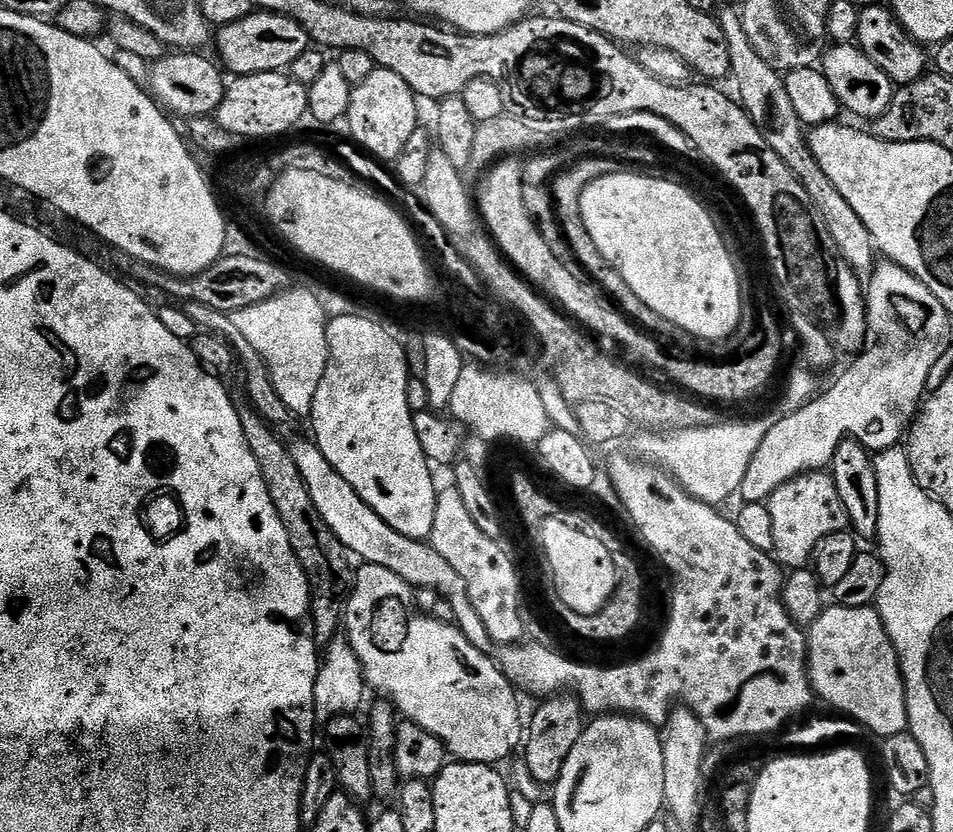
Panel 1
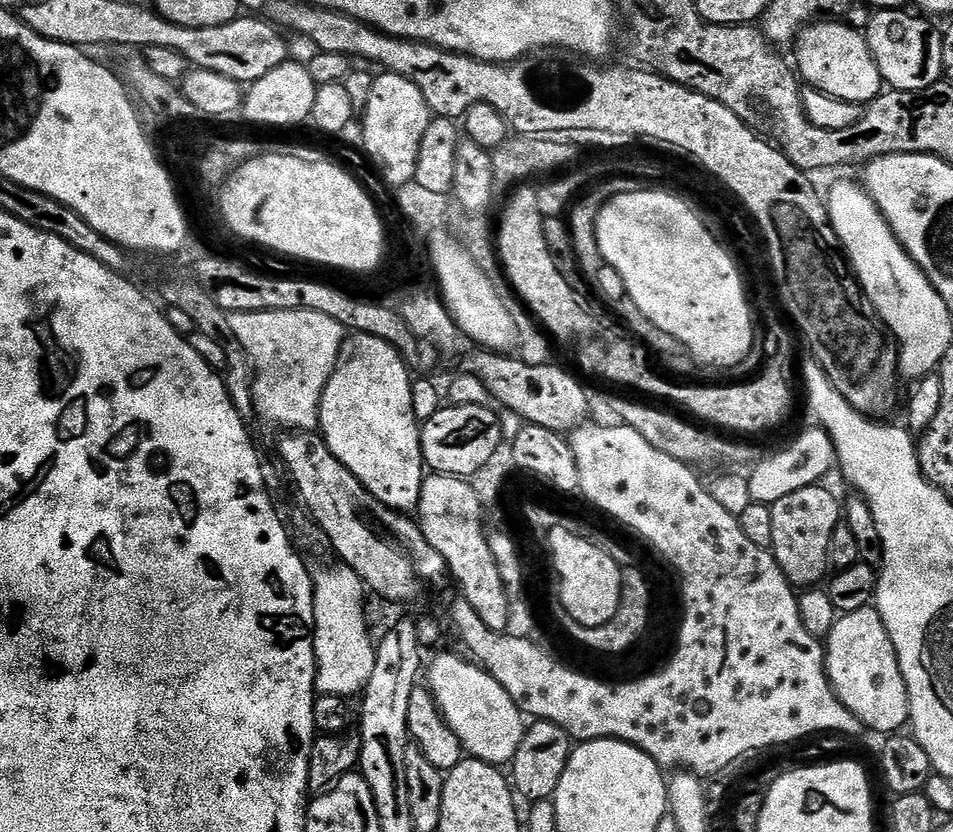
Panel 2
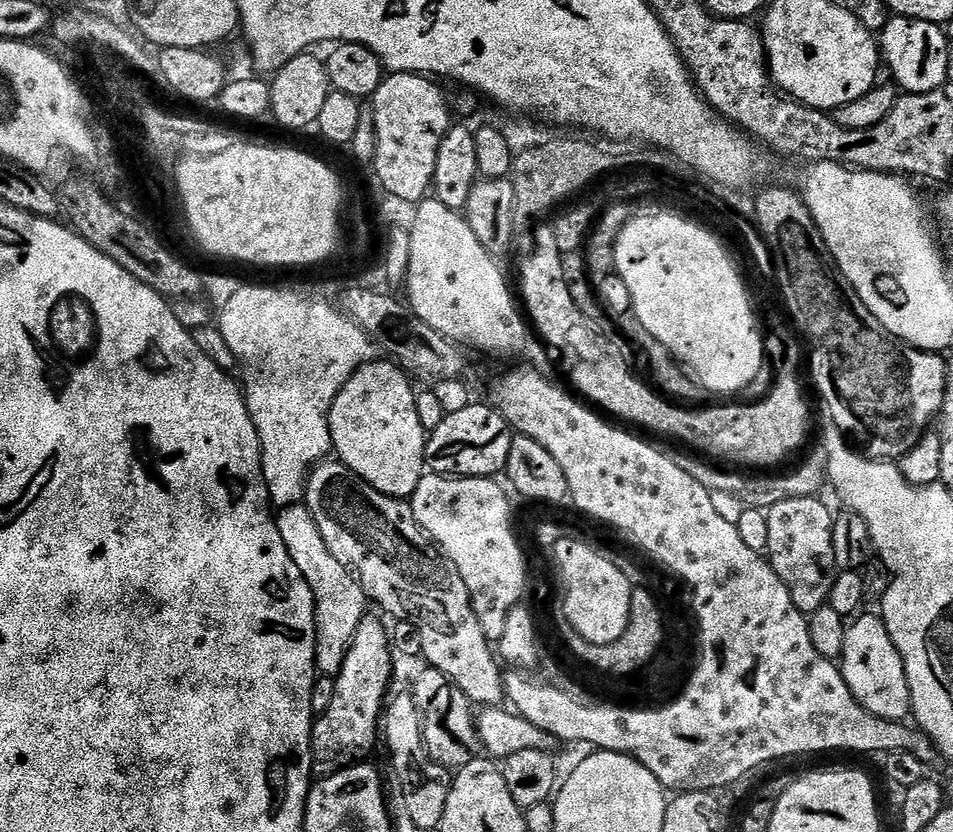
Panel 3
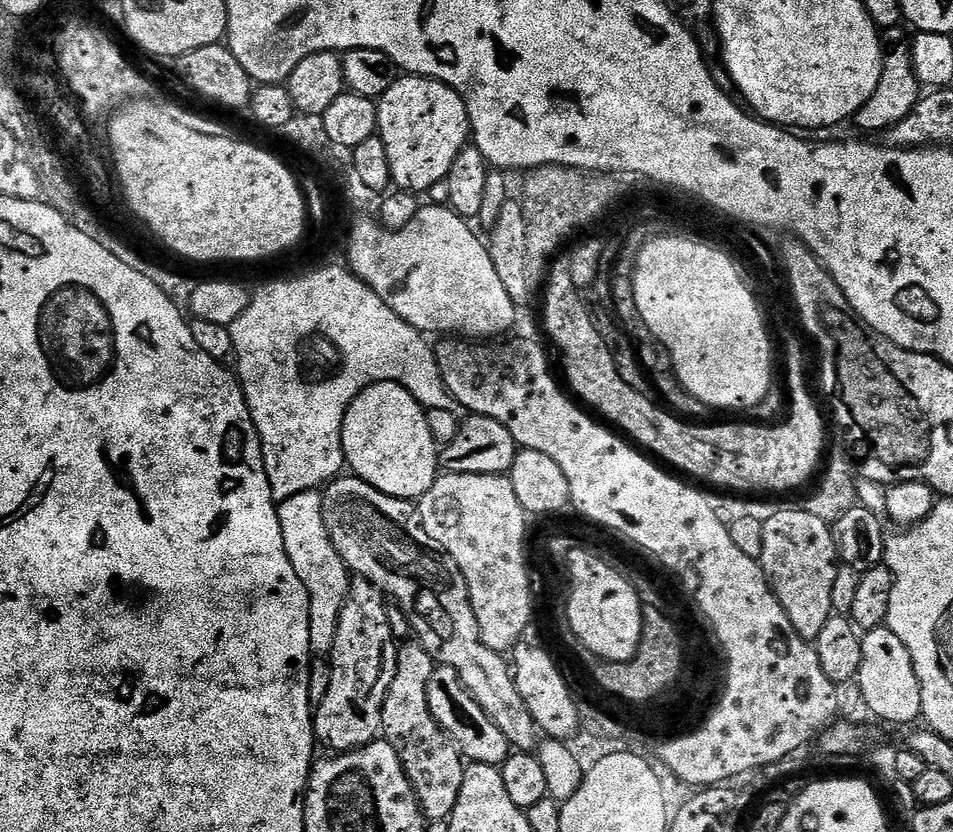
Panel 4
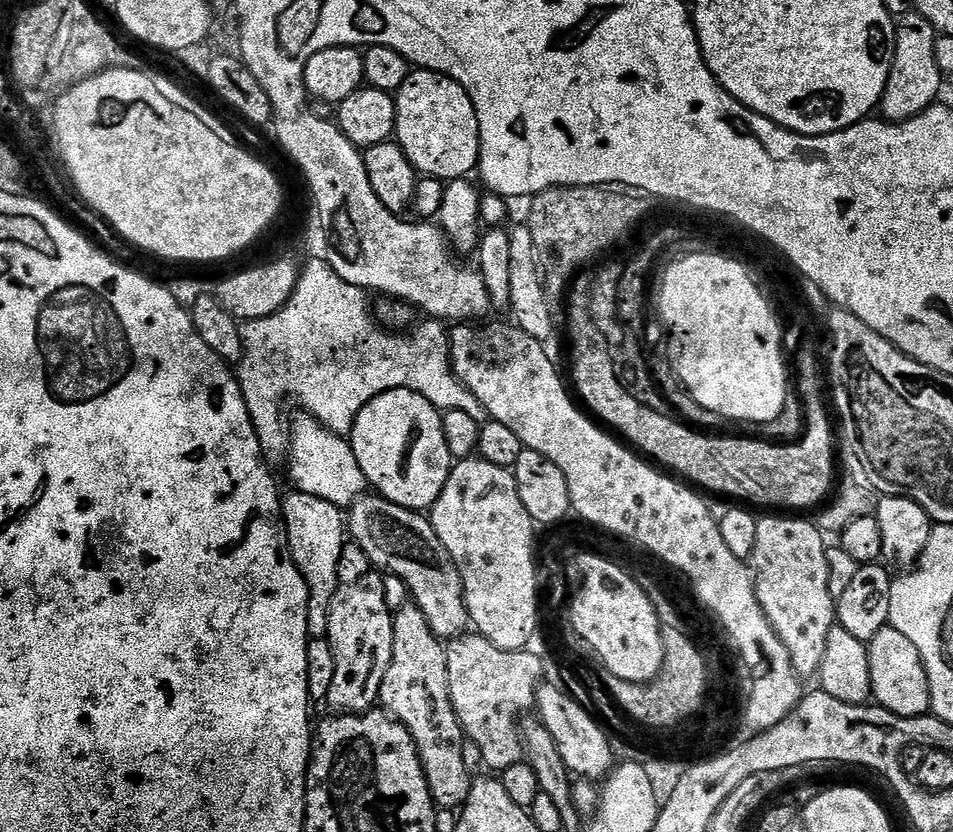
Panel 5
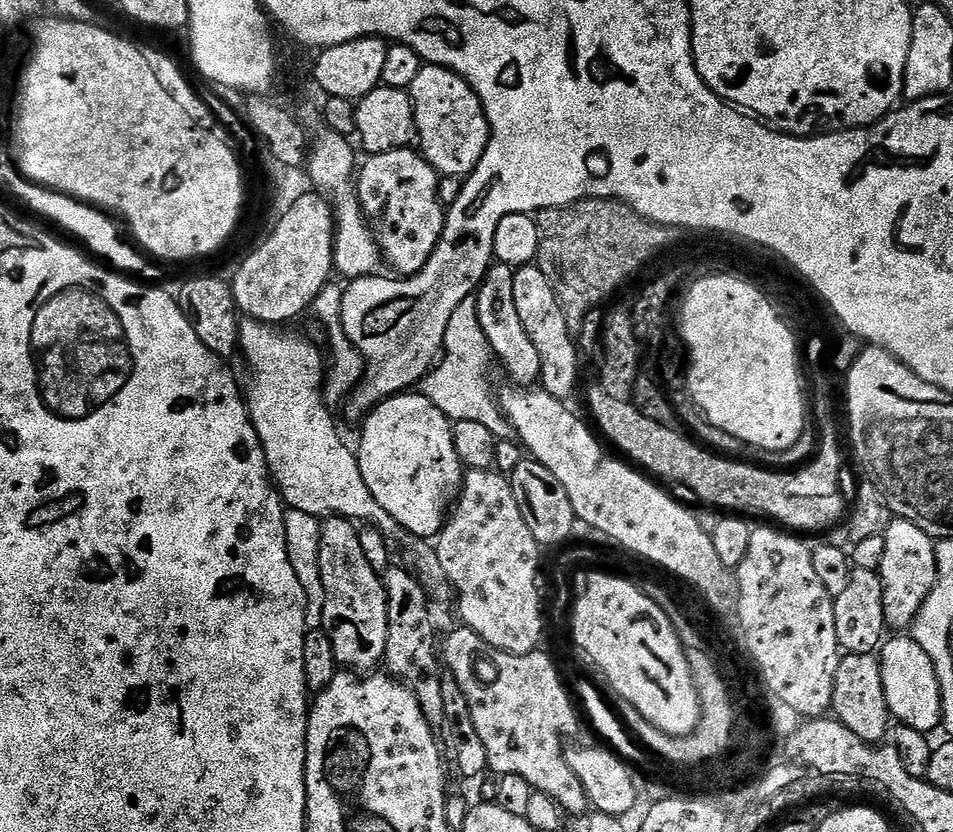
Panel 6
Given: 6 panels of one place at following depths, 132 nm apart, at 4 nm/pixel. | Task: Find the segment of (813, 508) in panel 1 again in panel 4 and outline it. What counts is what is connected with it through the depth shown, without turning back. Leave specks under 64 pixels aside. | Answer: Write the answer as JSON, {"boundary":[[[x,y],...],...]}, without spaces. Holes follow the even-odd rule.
{"boundary":[[[784,508],[781,512],[774,513],[769,520],[763,521],[763,525],[760,567],[763,568],[764,575],[772,585],[773,594],[786,610],[794,630],[802,639],[815,642],[818,634],[822,634],[822,626],[826,626],[826,622],[834,614],[832,603],[834,602],[834,578],[838,571],[838,557],[832,529],[829,524],[822,522],[822,518],[814,518],[814,514],[801,509],[799,512],[796,508]]]}

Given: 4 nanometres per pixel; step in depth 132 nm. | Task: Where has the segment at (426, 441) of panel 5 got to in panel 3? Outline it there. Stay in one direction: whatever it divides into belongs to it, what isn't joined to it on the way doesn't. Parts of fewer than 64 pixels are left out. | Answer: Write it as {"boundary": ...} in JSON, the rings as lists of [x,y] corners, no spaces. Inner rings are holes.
{"boundary":[[[377,358],[368,364],[363,364],[350,378],[350,382],[342,386],[338,398],[334,398],[334,406],[328,415],[332,446],[339,463],[347,466],[355,476],[387,496],[411,497],[412,492],[418,486],[420,477],[426,472],[424,462],[426,433],[418,422],[416,393],[417,389],[412,388],[407,374],[398,365],[391,364],[383,358]]]}

